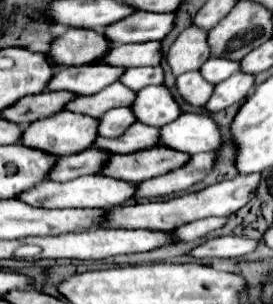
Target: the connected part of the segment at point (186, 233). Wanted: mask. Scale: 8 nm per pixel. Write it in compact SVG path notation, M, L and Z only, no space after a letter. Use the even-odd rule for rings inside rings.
M208 217L208 219L198 219L194 223L184 223L184 227L178 227L172 231L174 241L194 241L206 237L210 231L222 227L226 223L226 217Z

